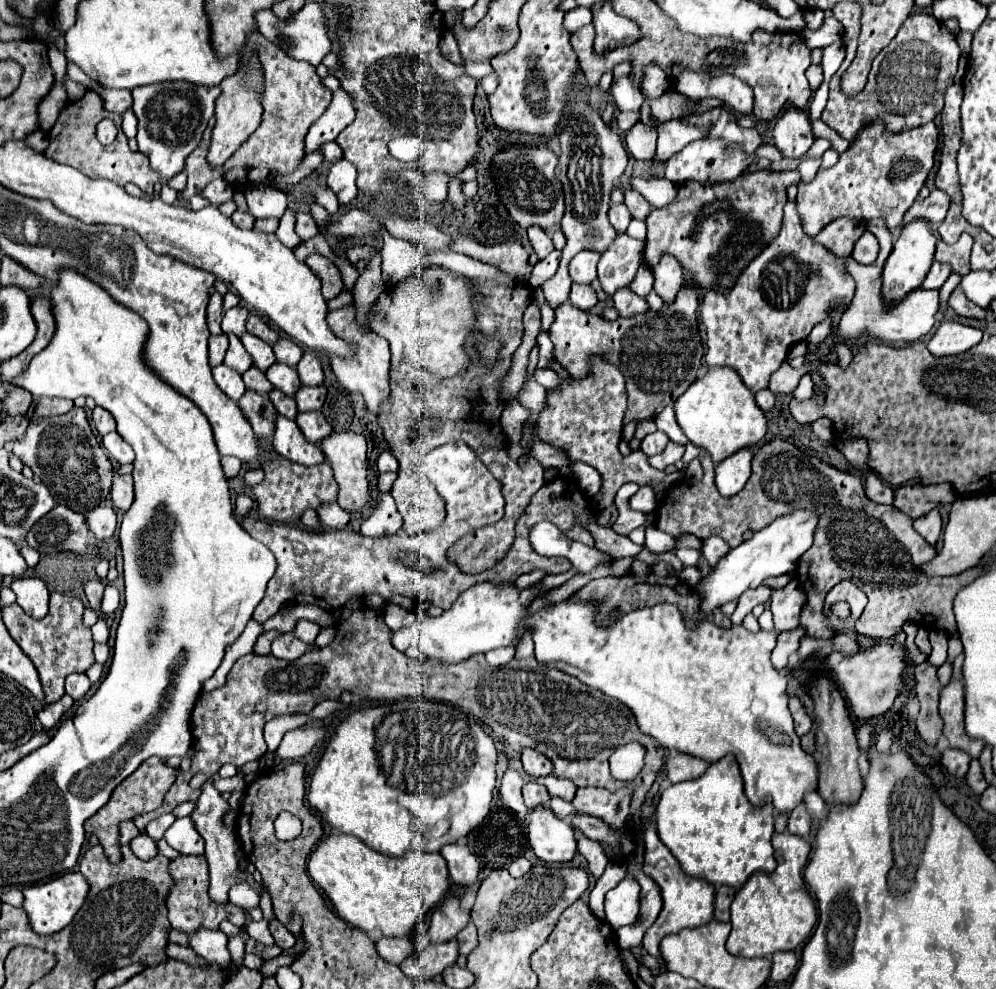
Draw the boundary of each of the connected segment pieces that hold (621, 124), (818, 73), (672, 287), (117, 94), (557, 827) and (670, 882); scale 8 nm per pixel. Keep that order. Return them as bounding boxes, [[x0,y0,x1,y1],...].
[[616,112,640,132],[806,64,824,92],[652,254,684,304],[96,86,132,114],[528,808,576,864],[644,816,714,956]]

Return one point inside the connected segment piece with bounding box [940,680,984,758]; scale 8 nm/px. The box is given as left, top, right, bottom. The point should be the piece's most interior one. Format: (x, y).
(952, 695)

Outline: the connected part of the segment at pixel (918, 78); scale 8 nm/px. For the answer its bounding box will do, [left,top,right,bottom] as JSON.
[820,2,960,142]

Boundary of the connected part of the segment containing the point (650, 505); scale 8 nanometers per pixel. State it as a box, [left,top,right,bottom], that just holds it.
[630,486,656,514]

